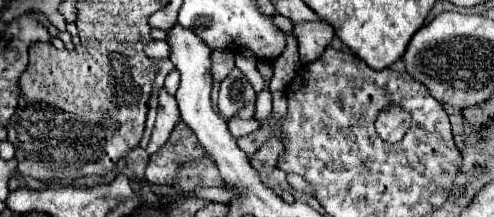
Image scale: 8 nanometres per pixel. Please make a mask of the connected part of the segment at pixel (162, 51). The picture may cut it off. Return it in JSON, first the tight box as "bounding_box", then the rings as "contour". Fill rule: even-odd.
{"bounding_box":[144,40,170,60],"contour":[[[152,40],[144,47],[145,54],[154,60],[168,58],[170,55],[170,46],[166,40]]]}

